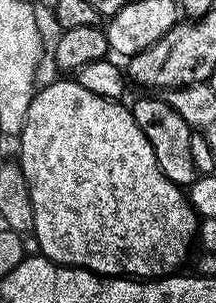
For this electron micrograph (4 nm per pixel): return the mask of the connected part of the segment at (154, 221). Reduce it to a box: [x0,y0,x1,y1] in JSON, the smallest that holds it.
[17,79,200,279]

